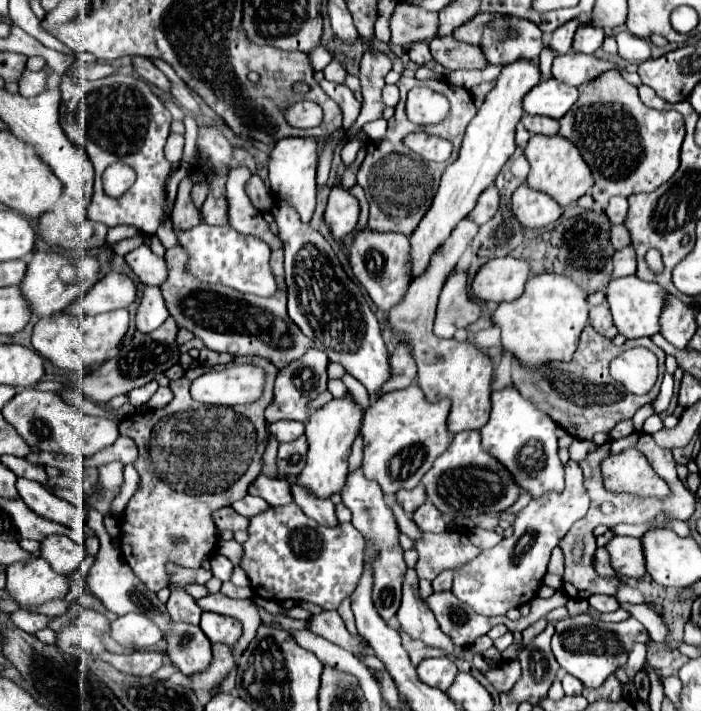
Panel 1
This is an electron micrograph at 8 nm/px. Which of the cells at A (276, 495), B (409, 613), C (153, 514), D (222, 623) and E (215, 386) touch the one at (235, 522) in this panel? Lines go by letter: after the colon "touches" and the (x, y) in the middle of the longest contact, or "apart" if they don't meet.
A: apart
B: apart
C: touches (214, 520)
D: apart
E: apart

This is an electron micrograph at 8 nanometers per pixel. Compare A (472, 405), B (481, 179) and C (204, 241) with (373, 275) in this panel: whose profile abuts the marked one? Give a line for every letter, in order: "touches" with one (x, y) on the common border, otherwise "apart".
A: touches (401, 298)
B: touches (407, 259)
C: apart

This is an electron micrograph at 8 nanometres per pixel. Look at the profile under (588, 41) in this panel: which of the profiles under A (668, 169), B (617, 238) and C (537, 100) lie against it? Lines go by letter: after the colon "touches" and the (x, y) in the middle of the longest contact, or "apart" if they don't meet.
A: apart
B: apart
C: apart

